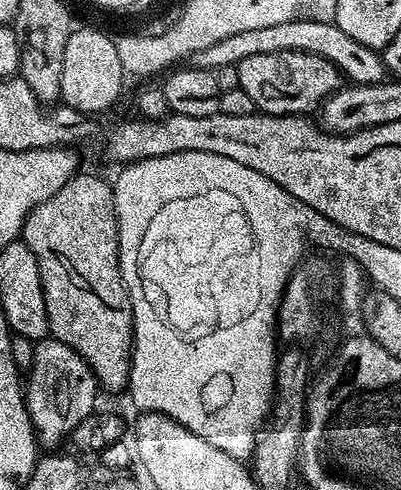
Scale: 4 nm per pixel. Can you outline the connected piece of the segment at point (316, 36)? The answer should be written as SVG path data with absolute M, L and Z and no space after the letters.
M300 16L285 24L272 24L270 28L252 28L250 32L239 32L237 36L229 36L229 40L221 40L210 48L201 48L201 52L193 55L193 62L202 70L216 71L221 66L238 66L241 60L249 56L261 56L282 50L296 50L321 56L334 64L344 79L360 86L378 84L385 78L380 51L370 50L365 44L357 44L357 40L353 40L353 36L345 36L345 32L341 32L341 28L336 26L334 21L310 16Z

